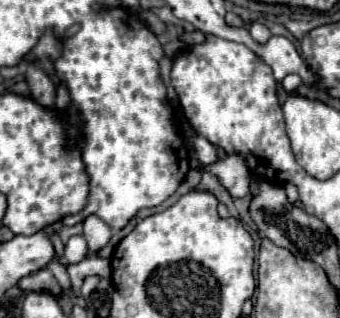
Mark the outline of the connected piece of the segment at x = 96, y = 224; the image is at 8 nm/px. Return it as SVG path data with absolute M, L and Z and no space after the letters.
M88 216L84 220L84 238L88 242L88 248L92 254L100 252L112 236L112 230L108 224L104 224L98 216Z

